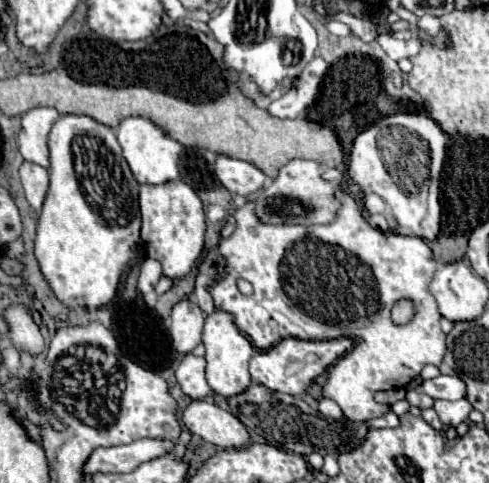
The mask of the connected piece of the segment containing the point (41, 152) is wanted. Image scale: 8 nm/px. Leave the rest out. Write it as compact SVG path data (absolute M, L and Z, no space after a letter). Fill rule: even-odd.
M39 106L21 116L19 130L19 152L25 160L49 168L49 150L47 134L57 120L59 112L51 106Z

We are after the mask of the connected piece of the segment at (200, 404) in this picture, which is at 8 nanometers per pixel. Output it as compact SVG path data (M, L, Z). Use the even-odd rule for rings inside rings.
M193 400L181 414L181 420L191 434L219 448L245 448L251 444L251 436L245 424L221 406L205 400Z

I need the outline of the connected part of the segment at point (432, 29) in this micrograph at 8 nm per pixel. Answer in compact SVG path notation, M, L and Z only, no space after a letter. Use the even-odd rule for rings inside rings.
M423 16L419 20L419 28L423 32L427 32L429 36L435 36L439 30L441 30L441 24L439 24L439 18L433 18L433 16Z

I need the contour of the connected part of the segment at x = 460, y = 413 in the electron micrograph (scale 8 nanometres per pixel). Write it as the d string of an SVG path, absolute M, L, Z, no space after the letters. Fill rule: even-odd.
M461 398L461 400L455 400L455 402L449 402L449 400L435 400L433 408L437 410L439 418L443 424L449 424L449 426L457 426L461 422L465 422L469 418L469 412L473 410L473 406Z

